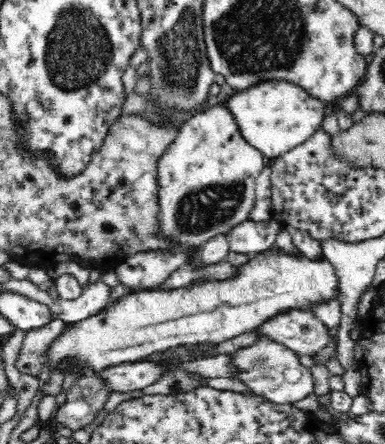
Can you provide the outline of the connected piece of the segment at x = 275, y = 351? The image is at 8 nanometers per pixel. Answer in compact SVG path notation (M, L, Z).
M258 335L258 340L251 346L240 348L230 354L234 363L240 367L240 374L234 376L244 382L256 395L263 396L278 404L292 404L302 400L314 392L314 378L309 368L299 361L299 355L283 344L274 342L270 338Z

